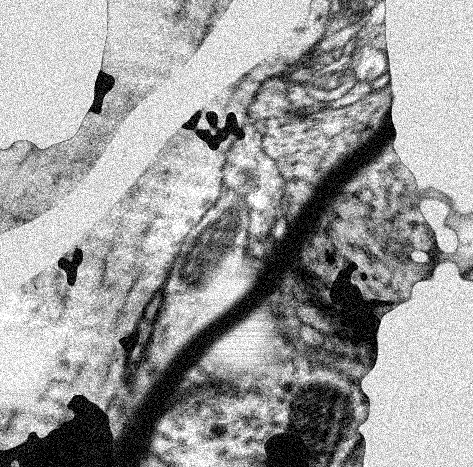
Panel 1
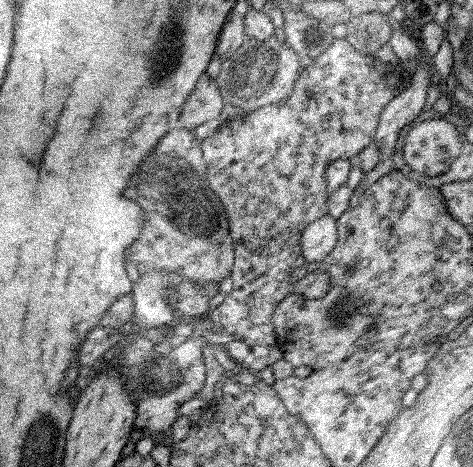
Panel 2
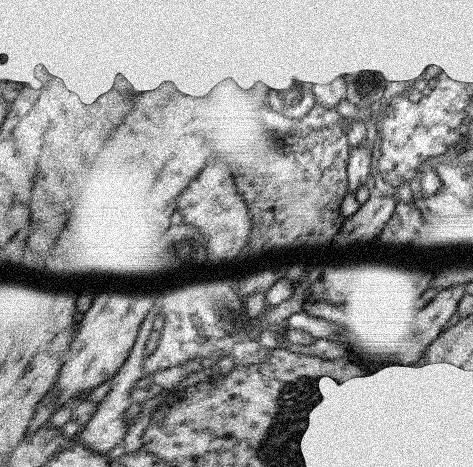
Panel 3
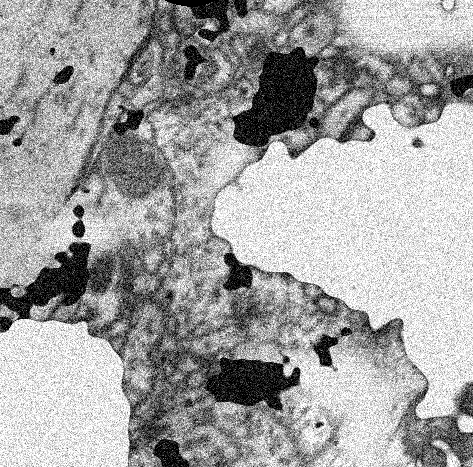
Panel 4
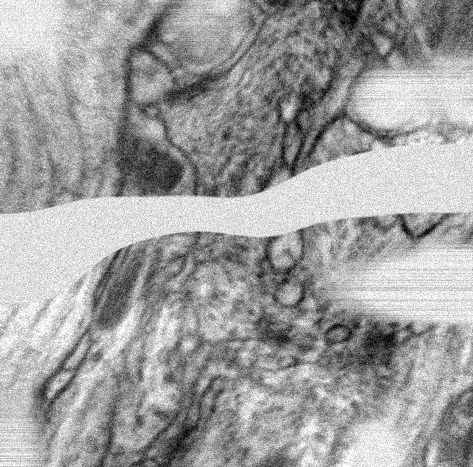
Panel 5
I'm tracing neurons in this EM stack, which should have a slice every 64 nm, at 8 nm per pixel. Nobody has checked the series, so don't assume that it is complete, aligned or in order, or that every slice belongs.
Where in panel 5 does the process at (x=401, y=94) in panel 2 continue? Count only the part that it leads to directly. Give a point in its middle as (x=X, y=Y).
(x=333, y=103)

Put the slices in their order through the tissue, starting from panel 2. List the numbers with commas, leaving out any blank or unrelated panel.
2, 4, 5, 1, 3

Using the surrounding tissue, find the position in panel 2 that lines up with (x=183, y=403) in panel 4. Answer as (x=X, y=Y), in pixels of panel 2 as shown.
(x=232, y=397)

